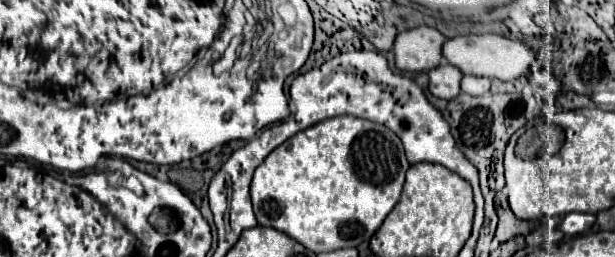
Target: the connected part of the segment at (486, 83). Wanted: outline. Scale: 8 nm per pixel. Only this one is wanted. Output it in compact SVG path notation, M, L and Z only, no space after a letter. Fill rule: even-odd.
M465 75L461 81L461 91L469 93L469 95L483 95L491 89L491 79L487 77L473 77L473 75Z

